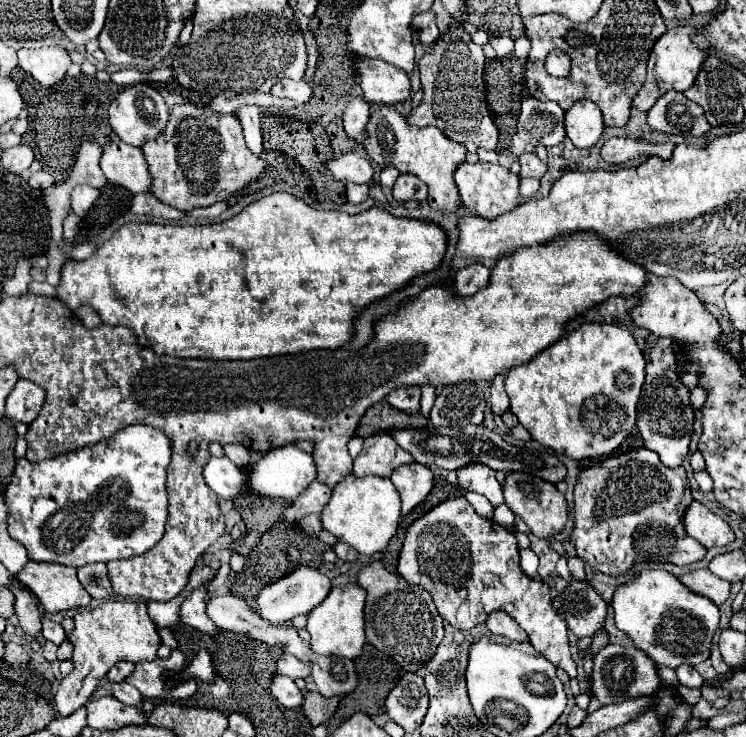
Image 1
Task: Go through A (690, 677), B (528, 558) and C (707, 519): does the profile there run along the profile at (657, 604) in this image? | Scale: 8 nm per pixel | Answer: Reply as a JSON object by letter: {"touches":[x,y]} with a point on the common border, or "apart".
{"A":{"touches":[685,663]},"B":"apart","C":"apart"}

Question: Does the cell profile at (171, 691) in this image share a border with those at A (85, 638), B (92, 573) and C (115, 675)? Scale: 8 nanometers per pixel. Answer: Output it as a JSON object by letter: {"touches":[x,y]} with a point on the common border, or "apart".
{"A":{"touches":[145,660]},"B":"apart","C":{"touches":[131,672]}}

